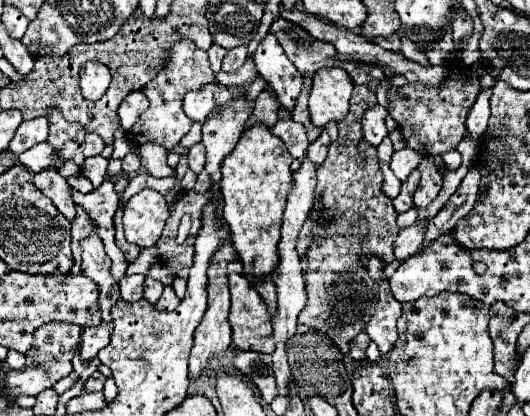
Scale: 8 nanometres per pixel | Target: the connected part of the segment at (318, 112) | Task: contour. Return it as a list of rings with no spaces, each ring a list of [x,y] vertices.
[[[323,67],[313,75],[309,95],[311,121],[325,127],[329,121],[341,121],[349,111],[353,81],[343,67]]]

